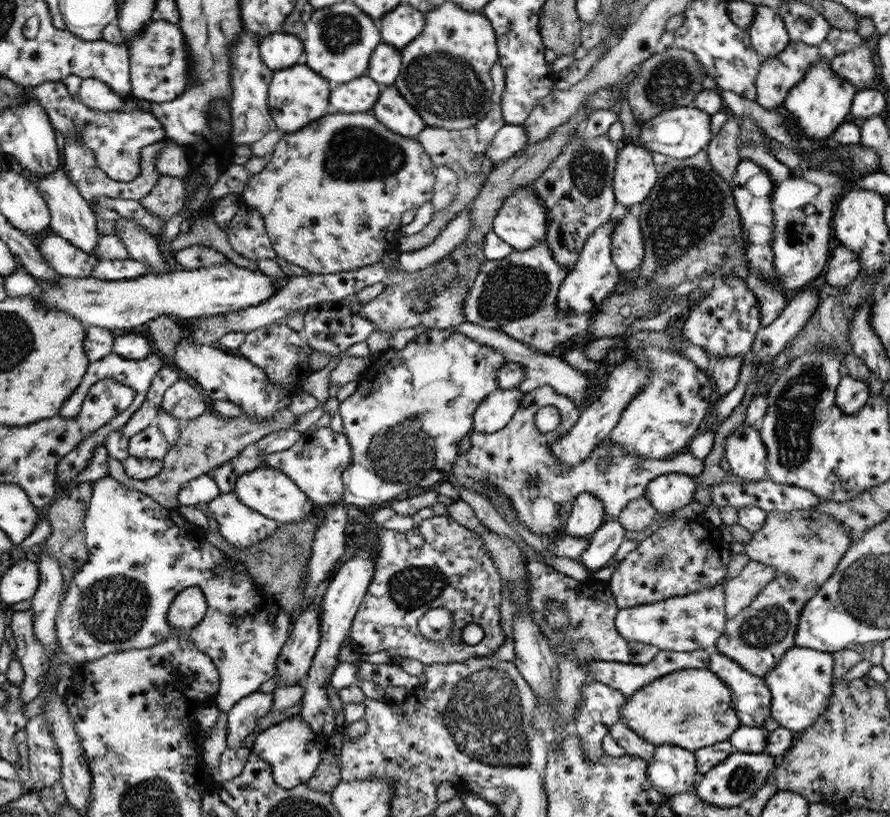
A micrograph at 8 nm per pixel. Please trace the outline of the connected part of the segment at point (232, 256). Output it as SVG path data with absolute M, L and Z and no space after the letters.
M202 217L202 219L194 221L190 231L180 233L176 239L172 240L168 248L172 253L176 253L178 250L195 245L208 246L208 248L224 254L225 258L238 265L238 267L250 269L255 273L262 273L254 260L244 258L232 249L226 236L226 231L220 229L211 217Z

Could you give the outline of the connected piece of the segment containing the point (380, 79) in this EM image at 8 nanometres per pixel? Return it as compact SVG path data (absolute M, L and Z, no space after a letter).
M382 42L382 48L374 52L374 60L369 60L369 76L383 87L392 86L400 70L400 50L394 45Z

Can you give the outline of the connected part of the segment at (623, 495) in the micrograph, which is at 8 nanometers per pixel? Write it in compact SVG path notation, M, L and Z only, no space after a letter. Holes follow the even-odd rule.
M544 384L530 392L526 392L520 402L520 410L516 412L508 426L492 434L474 431L468 436L471 440L470 451L460 455L455 462L452 468L452 482L456 488L458 486L469 486L474 492L483 496L487 494L487 488L491 488L491 486L500 489L502 495L508 496L509 500L512 500L525 528L530 528L537 534L553 534L555 530L562 528L569 519L569 515L572 514L573 502L580 492L592 492L604 504L607 519L615 519L633 500L644 495L649 484L658 476L674 472L698 476L703 472L705 459L698 460L688 452L681 453L678 457L666 459L645 459L636 455L625 455L624 449L617 443L611 447L601 445L594 450L593 454L585 462L574 465L569 469L563 469L558 460L554 458L552 447L558 439L568 434L568 431L577 423L581 411L570 397L564 393L558 393L550 384ZM546 405L555 406L559 410L561 421L554 431L543 433L541 430L536 429L536 414ZM602 459L609 460L609 466L605 470L600 468L599 462Z

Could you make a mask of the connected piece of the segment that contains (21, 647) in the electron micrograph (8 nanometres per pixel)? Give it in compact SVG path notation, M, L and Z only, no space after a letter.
M32 609L25 611L13 611L10 612L9 624L10 630L12 630L12 636L16 641L16 658L20 662L22 669L25 673L25 680L20 686L20 700L30 703L34 698L40 695L40 677L44 677L49 673L49 660L48 656L44 654L44 648L42 644L35 637L34 634L34 613Z

